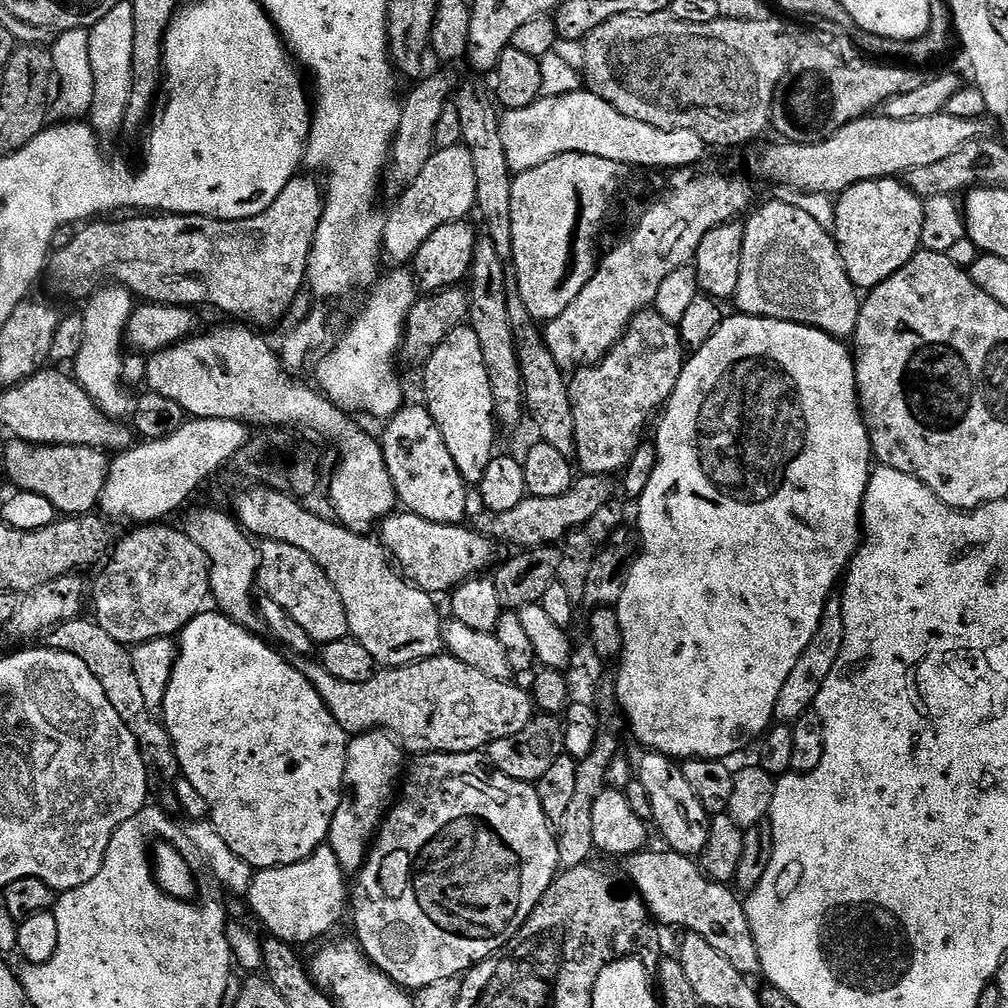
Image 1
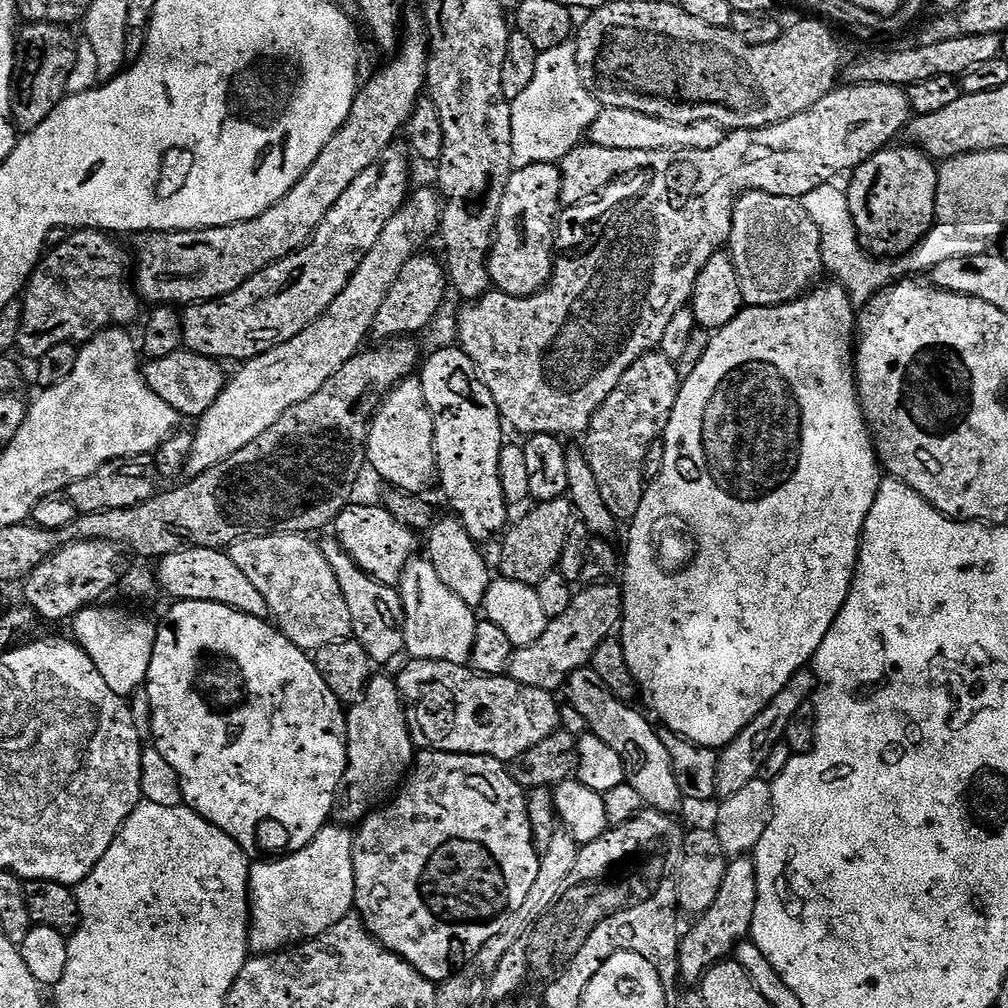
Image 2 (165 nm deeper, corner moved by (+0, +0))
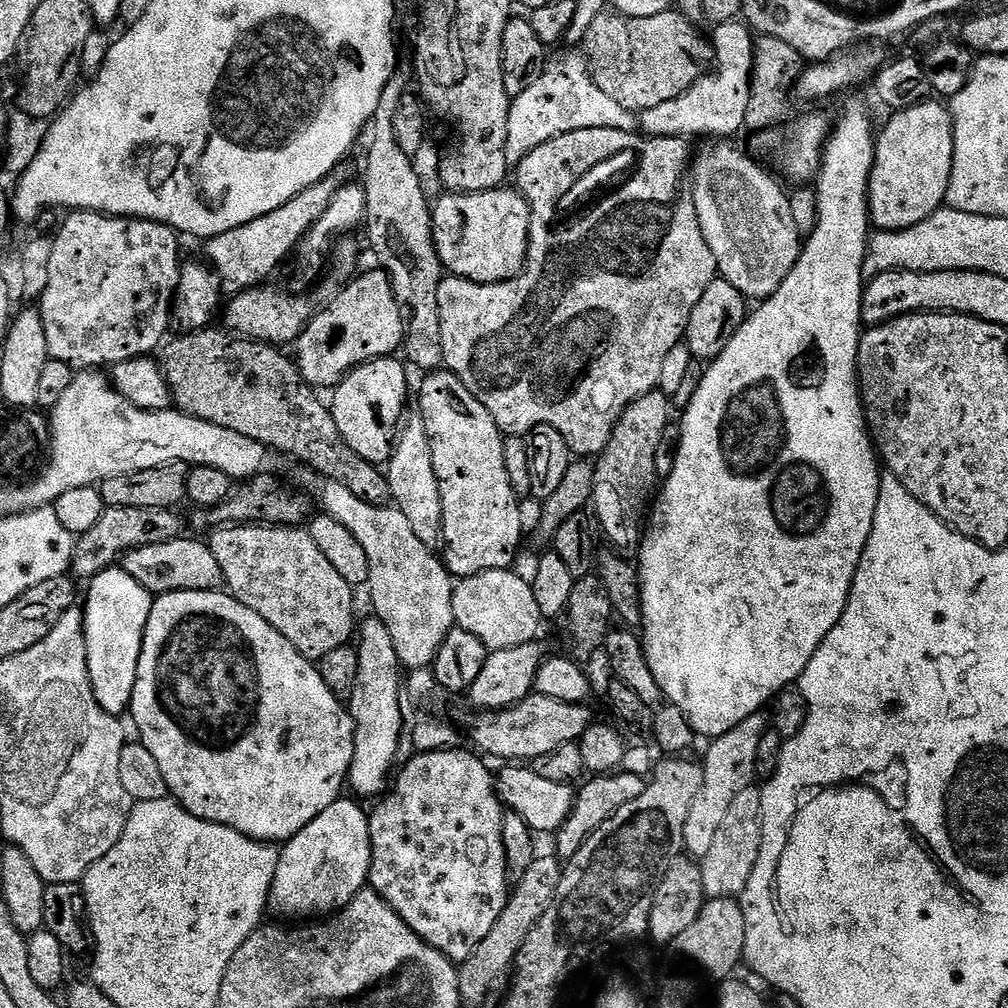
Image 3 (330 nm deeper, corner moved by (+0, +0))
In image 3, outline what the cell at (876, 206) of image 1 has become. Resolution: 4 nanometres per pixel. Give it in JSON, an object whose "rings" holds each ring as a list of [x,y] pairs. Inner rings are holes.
{"rings":[[[932,103],[895,113],[875,137],[876,157],[868,183],[868,214],[873,229],[900,232],[918,226],[918,222],[933,216],[948,199],[954,158],[952,113],[945,105],[943,108]]]}

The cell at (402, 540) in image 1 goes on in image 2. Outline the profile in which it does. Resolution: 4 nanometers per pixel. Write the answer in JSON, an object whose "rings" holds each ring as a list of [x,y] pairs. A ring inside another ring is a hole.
{"rings":[[[349,502],[338,514],[334,525],[335,540],[367,576],[373,576],[380,584],[399,585],[405,566],[417,555],[417,533],[398,522],[379,503],[356,503]]]}

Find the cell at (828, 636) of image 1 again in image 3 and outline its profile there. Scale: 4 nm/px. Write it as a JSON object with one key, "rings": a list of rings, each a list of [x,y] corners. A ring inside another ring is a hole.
{"rings":[[[763,711],[755,712],[750,718],[738,722],[734,730],[715,737],[708,748],[708,753],[702,756],[704,765],[704,777],[702,778],[702,790],[698,790],[698,798],[690,806],[690,814],[686,814],[686,830],[684,831],[684,852],[692,858],[703,858],[710,854],[710,846],[714,843],[714,834],[718,834],[718,826],[726,819],[726,813],[734,802],[734,797],[742,790],[746,790],[757,779],[754,758],[758,758],[758,745],[762,742],[762,734],[769,731],[770,720]]]}

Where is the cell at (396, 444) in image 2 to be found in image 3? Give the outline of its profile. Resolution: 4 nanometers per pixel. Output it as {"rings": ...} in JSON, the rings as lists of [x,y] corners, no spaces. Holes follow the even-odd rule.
{"rings":[[[383,356],[381,360],[359,364],[331,393],[330,411],[338,434],[342,434],[346,446],[372,465],[387,465],[398,429],[406,416],[404,403],[408,400],[408,376],[404,373],[405,361],[396,359],[400,358]]]}

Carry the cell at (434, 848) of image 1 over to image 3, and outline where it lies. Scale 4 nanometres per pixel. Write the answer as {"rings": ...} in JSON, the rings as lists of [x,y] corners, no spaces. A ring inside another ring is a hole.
{"rings":[[[459,747],[440,748],[437,752],[416,752],[415,755],[408,758],[413,758],[413,760],[406,761],[404,769],[401,772],[399,769],[395,773],[390,791],[377,803],[381,804],[376,809],[371,809],[368,817],[372,857],[370,858],[367,883],[395,910],[402,918],[402,922],[406,922],[406,926],[410,926],[410,930],[414,930],[414,934],[418,934],[418,938],[422,938],[431,948],[438,950],[453,962],[462,962],[466,958],[470,958],[470,954],[474,954],[474,946],[478,946],[478,942],[482,942],[482,938],[486,938],[486,934],[490,934],[494,922],[498,922],[498,914],[502,914],[510,895],[508,863],[506,862],[506,852],[502,846],[502,818],[506,809],[501,804],[499,796],[496,795],[494,772],[491,772],[483,764],[485,761],[475,751],[472,751],[473,753],[464,751],[463,747]]]}

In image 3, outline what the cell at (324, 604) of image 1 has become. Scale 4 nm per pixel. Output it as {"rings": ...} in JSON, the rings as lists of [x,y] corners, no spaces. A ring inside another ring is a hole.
{"rings":[[[245,524],[243,526],[220,526],[213,532],[216,533],[210,538],[207,537],[206,543],[209,550],[214,554],[214,559],[218,562],[219,569],[222,570],[227,591],[238,602],[242,602],[242,606],[246,606],[250,610],[254,610],[254,614],[266,618],[266,622],[270,622],[270,626],[274,626],[274,630],[278,630],[278,634],[282,634],[282,638],[286,638],[286,642],[293,644],[306,659],[319,662],[326,654],[330,654],[330,650],[338,650],[338,646],[349,643],[353,639],[351,636],[354,636],[354,629],[358,624],[356,612],[352,609],[353,585],[348,584],[346,578],[342,578],[342,574],[338,574],[338,570],[334,570],[334,566],[330,566],[329,560],[326,559],[326,554],[322,554],[322,550],[318,550],[318,546],[314,546],[314,538],[310,538],[307,530],[300,526],[282,528],[279,526]]]}

